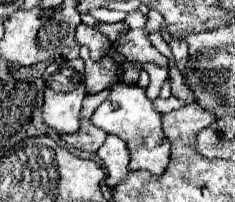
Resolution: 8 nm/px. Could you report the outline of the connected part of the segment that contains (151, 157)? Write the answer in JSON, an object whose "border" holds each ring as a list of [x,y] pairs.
{"border":[[[114,85],[110,89],[108,99],[94,111],[92,123],[106,133],[114,133],[122,137],[128,143],[130,149],[130,169],[146,169],[152,175],[162,175],[166,165],[168,165],[168,155],[170,155],[170,143],[162,133],[162,123],[160,123],[160,113],[154,109],[152,101],[146,97],[144,89],[138,85]]]}

